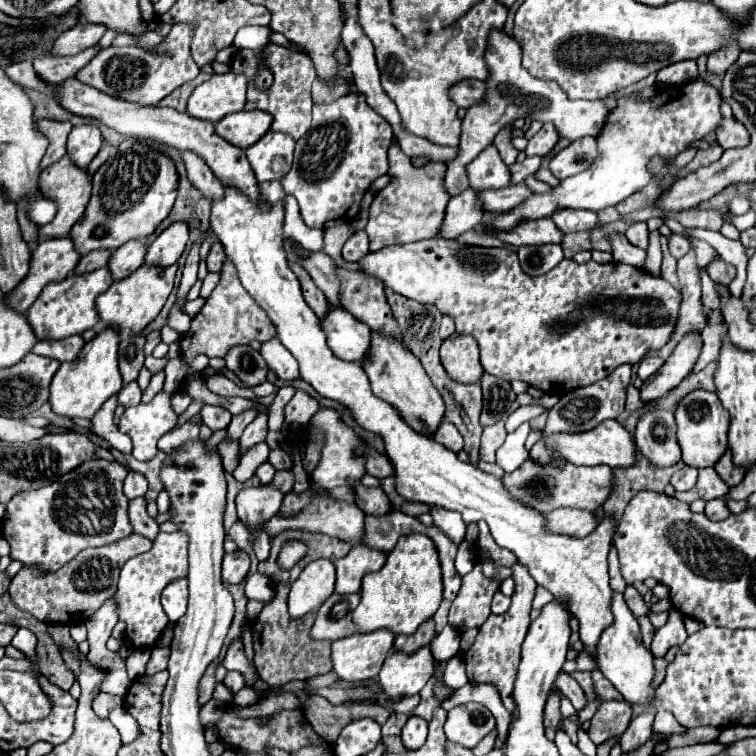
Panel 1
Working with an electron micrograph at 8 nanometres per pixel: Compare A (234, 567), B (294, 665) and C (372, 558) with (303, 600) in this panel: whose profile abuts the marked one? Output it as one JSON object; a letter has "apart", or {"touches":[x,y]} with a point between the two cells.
{"A":"apart","B":{"touches":[288,611]},"C":{"touches":[335,576]}}

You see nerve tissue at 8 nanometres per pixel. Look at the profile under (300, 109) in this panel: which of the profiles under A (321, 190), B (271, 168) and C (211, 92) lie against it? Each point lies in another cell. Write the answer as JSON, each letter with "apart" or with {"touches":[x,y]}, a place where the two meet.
{"A":{"touches":[310,125]},"B":{"touches":[283,132]},"C":{"touches":[246,85]}}

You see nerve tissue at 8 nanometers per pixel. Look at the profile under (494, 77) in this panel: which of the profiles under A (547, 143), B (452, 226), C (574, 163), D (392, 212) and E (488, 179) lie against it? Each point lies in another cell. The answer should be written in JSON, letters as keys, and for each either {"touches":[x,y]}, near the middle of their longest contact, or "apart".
{"A":{"touches":[554,128]},"B":{"touches":[460,192]},"C":{"touches":[584,136]},"D":{"touches":[444,181]},"E":{"touches":[470,161]}}

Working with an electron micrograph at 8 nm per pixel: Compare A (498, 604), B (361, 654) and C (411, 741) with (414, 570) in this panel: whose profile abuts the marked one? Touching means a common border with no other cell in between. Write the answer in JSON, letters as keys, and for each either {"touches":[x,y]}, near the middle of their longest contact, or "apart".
{"A":"apart","B":{"touches":[377,630]},"C":"apart"}

